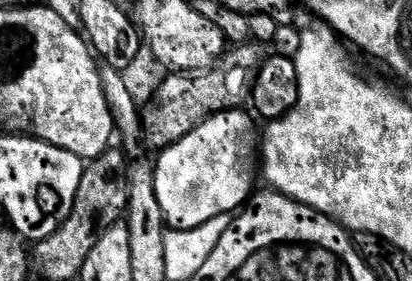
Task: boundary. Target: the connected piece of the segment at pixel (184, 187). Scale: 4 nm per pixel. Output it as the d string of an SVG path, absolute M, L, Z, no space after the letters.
M247 109L227 110L207 118L198 124L198 128L194 128L194 132L190 132L190 136L159 151L154 162L157 198L161 202L164 221L171 229L193 230L218 216L239 211L253 197L252 169L258 166L258 130L256 134L255 121L257 119Z

